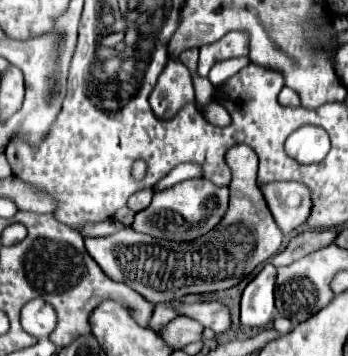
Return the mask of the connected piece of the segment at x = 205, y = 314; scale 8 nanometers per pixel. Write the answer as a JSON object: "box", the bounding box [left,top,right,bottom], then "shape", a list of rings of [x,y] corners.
{"box":[173,301,231,335],"shape":[[[173,301],[173,307],[177,313],[187,315],[195,321],[199,321],[205,327],[211,327],[217,335],[225,333],[231,325],[229,319],[229,309],[217,301],[213,303],[181,303],[181,301]]]}

